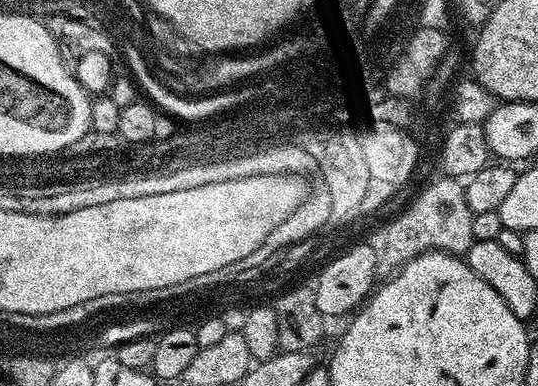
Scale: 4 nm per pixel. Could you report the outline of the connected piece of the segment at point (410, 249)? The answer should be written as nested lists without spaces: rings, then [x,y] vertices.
[[[439,175],[432,185],[427,185],[392,221],[387,221],[369,238],[375,253],[377,273],[386,279],[396,272],[406,261],[412,261],[422,253],[454,253],[465,255],[473,244],[473,219],[462,180]]]

